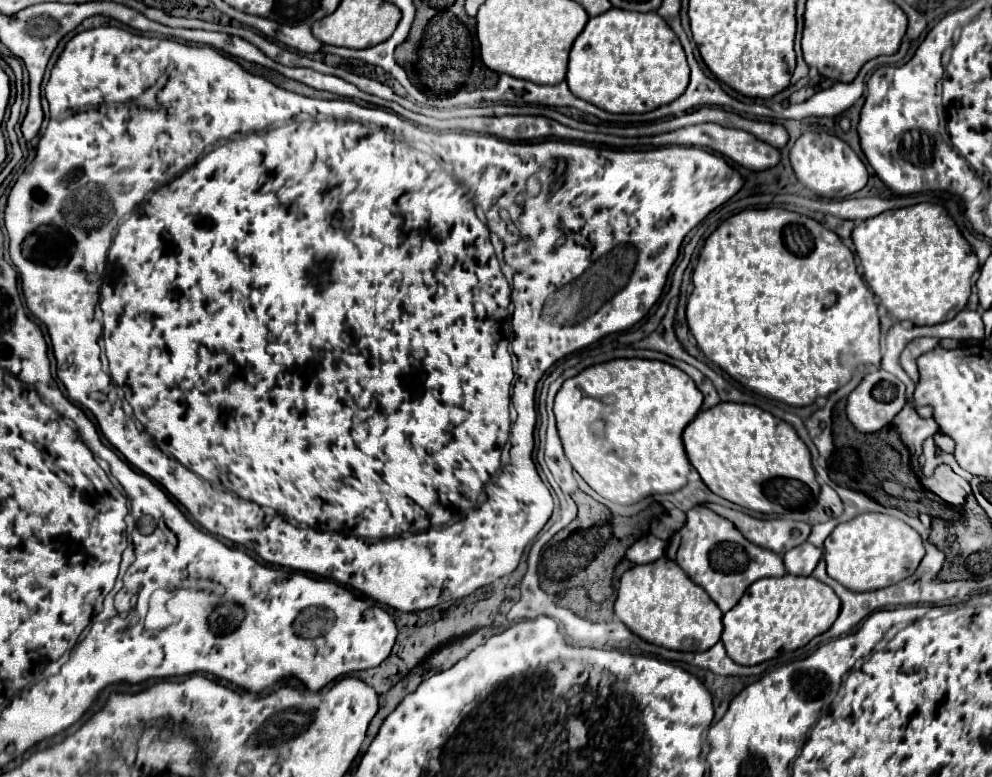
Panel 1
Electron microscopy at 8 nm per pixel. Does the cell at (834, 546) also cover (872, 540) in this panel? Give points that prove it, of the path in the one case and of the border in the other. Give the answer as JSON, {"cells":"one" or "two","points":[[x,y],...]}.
{"cells":"one","points":[[840,539],[847,530]]}

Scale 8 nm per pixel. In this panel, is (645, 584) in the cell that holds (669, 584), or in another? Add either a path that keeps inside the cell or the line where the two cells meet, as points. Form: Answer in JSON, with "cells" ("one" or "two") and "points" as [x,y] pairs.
{"cells":"one","points":[[651,603],[644,588]]}

